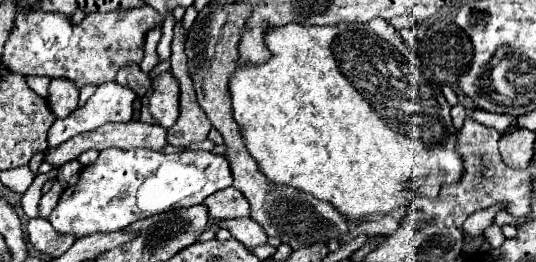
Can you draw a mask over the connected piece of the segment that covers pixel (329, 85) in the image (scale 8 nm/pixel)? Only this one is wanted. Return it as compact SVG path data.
M378 18L368 24L336 24L336 26L300 26L288 24L280 28L272 28L266 36L266 44L274 54L262 66L240 66L230 78L230 96L232 96L232 112L236 122L242 128L246 138L248 152L258 162L260 172L272 184L286 184L300 192L308 192L318 200L330 202L340 214L350 220L370 220L374 216L386 216L392 210L408 206L414 196L436 196L442 184L456 184L464 176L464 158L456 152L458 130L452 126L450 104L442 96L438 84L434 84L432 74L422 64L422 60L402 42L396 28L386 20Z

